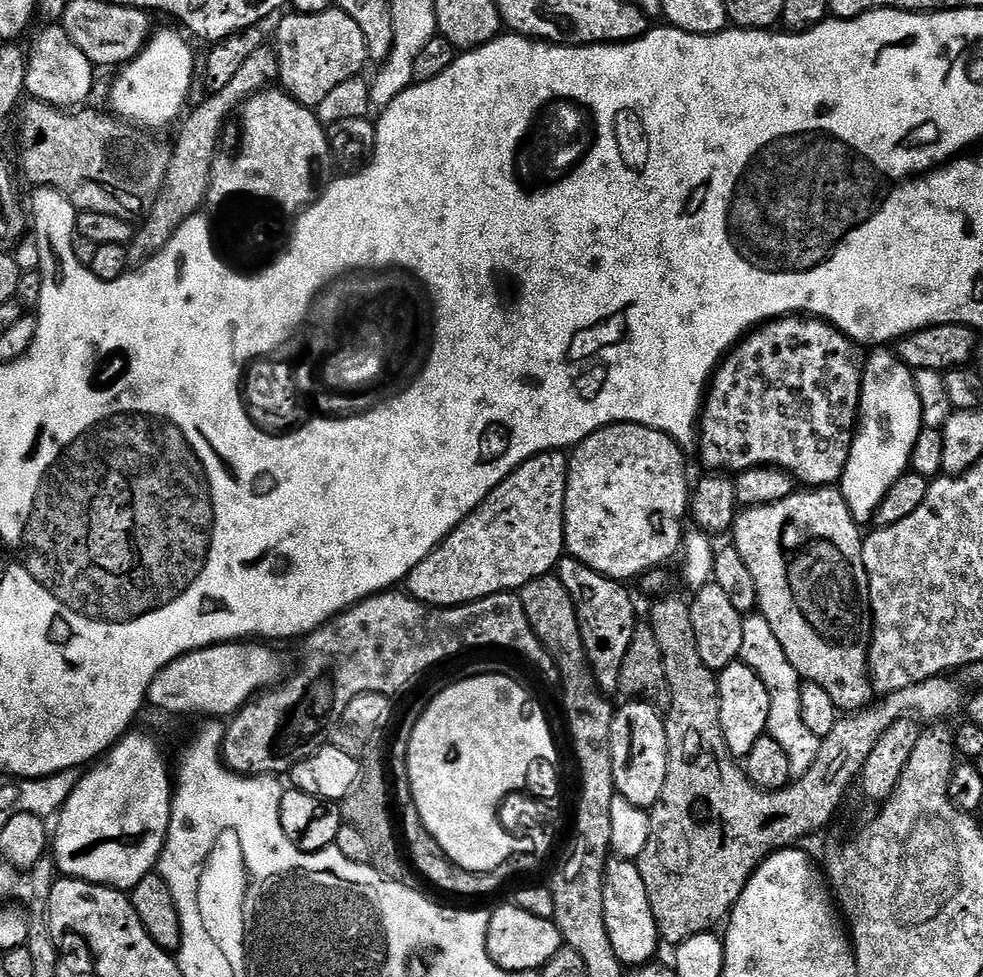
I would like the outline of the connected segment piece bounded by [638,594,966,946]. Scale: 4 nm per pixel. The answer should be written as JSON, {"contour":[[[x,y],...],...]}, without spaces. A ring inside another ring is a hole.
{"contour":[[[664,594],[659,597],[660,600],[652,608],[652,620],[650,627],[654,630],[654,638],[658,638],[658,646],[664,655],[664,669],[666,670],[666,678],[668,680],[667,691],[672,692],[672,705],[669,706],[666,723],[666,738],[668,739],[668,769],[666,770],[666,786],[662,786],[662,794],[660,801],[650,809],[652,817],[652,829],[650,830],[650,842],[646,842],[646,850],[642,850],[642,854],[638,857],[638,863],[642,870],[642,882],[646,882],[646,892],[650,898],[650,906],[653,907],[654,918],[657,920],[657,928],[660,931],[661,941],[665,945],[679,946],[682,942],[686,942],[690,938],[694,938],[703,932],[711,932],[719,929],[721,925],[727,921],[732,908],[738,902],[738,898],[742,894],[742,890],[750,882],[750,878],[756,872],[756,869],[772,855],[777,849],[787,848],[789,846],[799,845],[800,840],[804,840],[807,836],[812,836],[815,832],[820,832],[832,819],[836,816],[836,811],[844,804],[844,799],[848,796],[848,791],[854,788],[854,785],[860,779],[860,772],[866,766],[866,758],[870,758],[870,750],[874,750],[874,746],[878,746],[878,738],[882,738],[882,734],[886,734],[886,730],[890,730],[890,726],[894,726],[894,722],[899,720],[917,720],[924,726],[936,726],[941,722],[948,722],[951,716],[956,716],[959,712],[963,713],[966,708],[966,695],[964,696],[964,684],[952,674],[935,676],[926,682],[918,682],[914,686],[906,686],[906,690],[898,690],[897,692],[889,692],[883,697],[884,700],[877,706],[869,706],[861,709],[859,712],[844,714],[837,719],[836,725],[821,739],[820,749],[818,750],[818,758],[814,758],[814,766],[810,766],[810,770],[806,770],[806,774],[802,774],[799,778],[793,779],[787,788],[781,788],[780,791],[770,793],[765,792],[763,788],[757,786],[747,772],[738,763],[737,757],[732,755],[726,742],[726,734],[722,730],[722,710],[720,709],[720,681],[717,673],[712,672],[706,666],[706,662],[702,662],[702,654],[698,654],[698,642],[694,638],[694,622],[690,618],[691,603],[687,599],[683,600],[680,596],[668,596]]]}

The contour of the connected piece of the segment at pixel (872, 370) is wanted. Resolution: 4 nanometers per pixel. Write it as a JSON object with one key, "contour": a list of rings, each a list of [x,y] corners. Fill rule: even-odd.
{"contour":[[[884,346],[873,347],[864,361],[856,438],[852,442],[844,476],[838,485],[857,524],[867,525],[867,520],[869,523],[875,517],[892,487],[909,471],[914,446],[924,429],[922,398],[918,398],[916,372],[895,351]]]}

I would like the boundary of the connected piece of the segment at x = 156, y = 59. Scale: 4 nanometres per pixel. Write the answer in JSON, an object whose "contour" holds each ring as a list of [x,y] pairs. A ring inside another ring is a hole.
{"contour":[[[164,28],[161,32],[160,29],[153,31],[144,49],[119,69],[120,77],[112,84],[111,111],[121,120],[144,130],[156,130],[152,128],[168,128],[185,115],[189,107],[188,95],[192,92],[192,79],[198,76],[198,60],[196,64],[196,56],[188,45],[189,37],[183,31],[180,32],[175,32],[172,28]]]}

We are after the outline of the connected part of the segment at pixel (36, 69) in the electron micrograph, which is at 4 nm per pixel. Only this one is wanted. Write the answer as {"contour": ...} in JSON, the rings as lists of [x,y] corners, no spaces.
{"contour":[[[44,26],[40,28],[40,37],[30,47],[28,73],[24,87],[27,95],[44,104],[52,104],[56,108],[76,110],[92,96],[92,72],[94,66],[74,46],[74,42],[60,26]]]}

